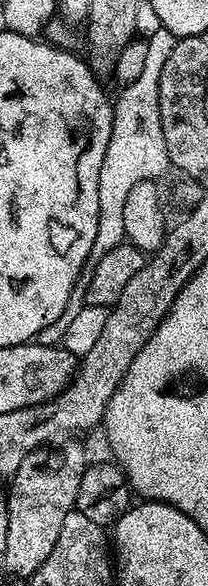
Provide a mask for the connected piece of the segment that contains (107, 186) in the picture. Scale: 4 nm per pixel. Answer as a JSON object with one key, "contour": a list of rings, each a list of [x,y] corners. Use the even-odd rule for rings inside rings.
{"contour":[[[159,27],[157,31],[146,38],[146,53],[144,68],[137,77],[137,81],[124,84],[119,95],[113,101],[113,129],[110,131],[109,145],[106,147],[105,161],[101,165],[101,173],[98,175],[98,205],[99,221],[97,237],[93,241],[93,249],[90,250],[92,262],[101,260],[115,246],[124,242],[125,231],[123,225],[123,206],[127,200],[127,193],[131,188],[145,180],[160,180],[161,175],[170,168],[168,150],[165,149],[164,133],[160,123],[160,77],[162,66],[165,65],[166,58],[173,53],[178,36],[169,33],[164,27]]]}

